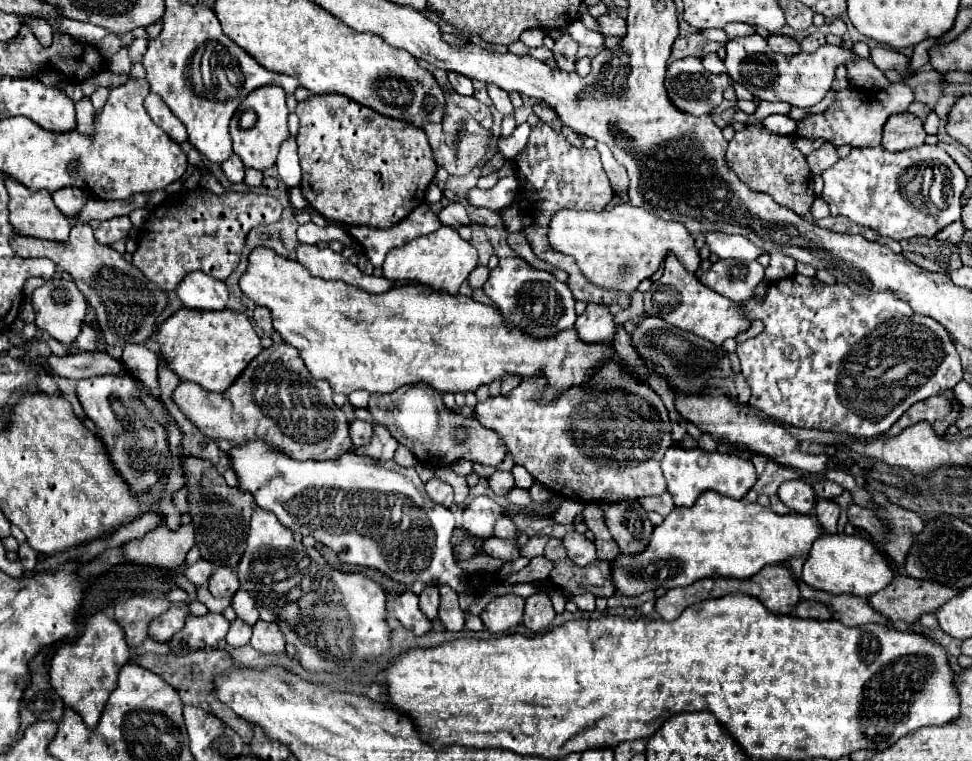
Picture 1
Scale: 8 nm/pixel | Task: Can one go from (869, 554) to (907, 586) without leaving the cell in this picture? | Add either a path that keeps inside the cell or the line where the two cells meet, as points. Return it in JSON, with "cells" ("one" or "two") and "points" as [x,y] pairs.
{"cells":"two","points":[[867,598],[887,587],[897,572]]}

